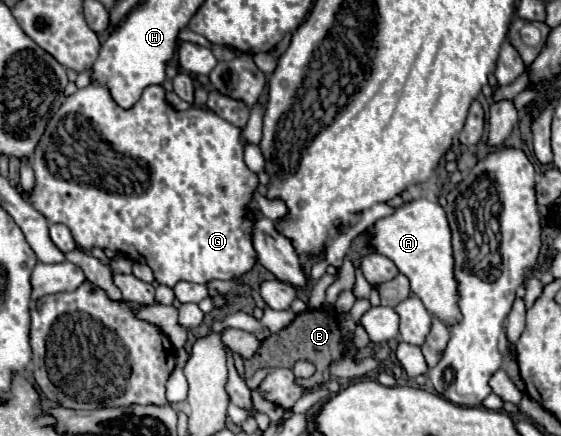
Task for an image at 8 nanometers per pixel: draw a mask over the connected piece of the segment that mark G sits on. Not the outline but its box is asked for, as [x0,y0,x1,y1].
[30,82,258,286]

